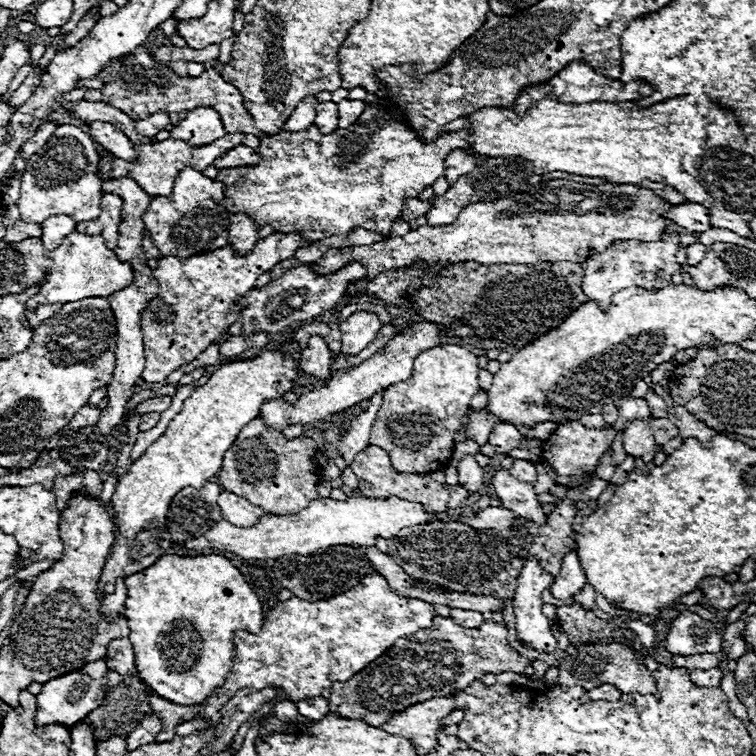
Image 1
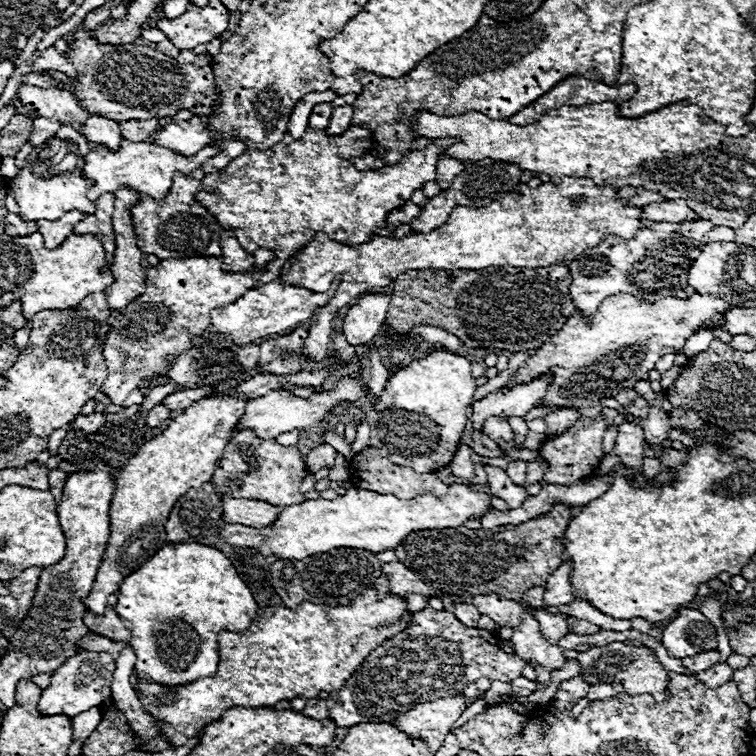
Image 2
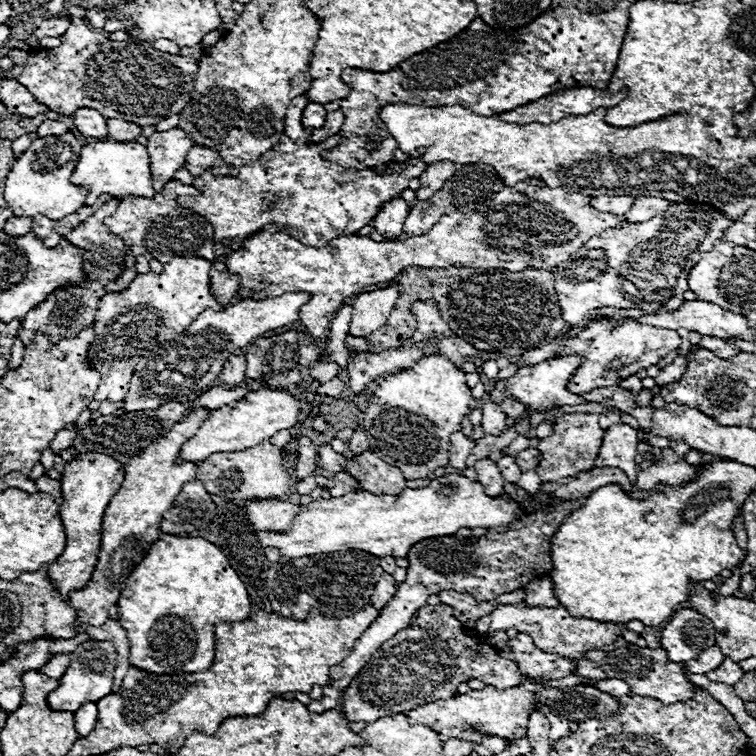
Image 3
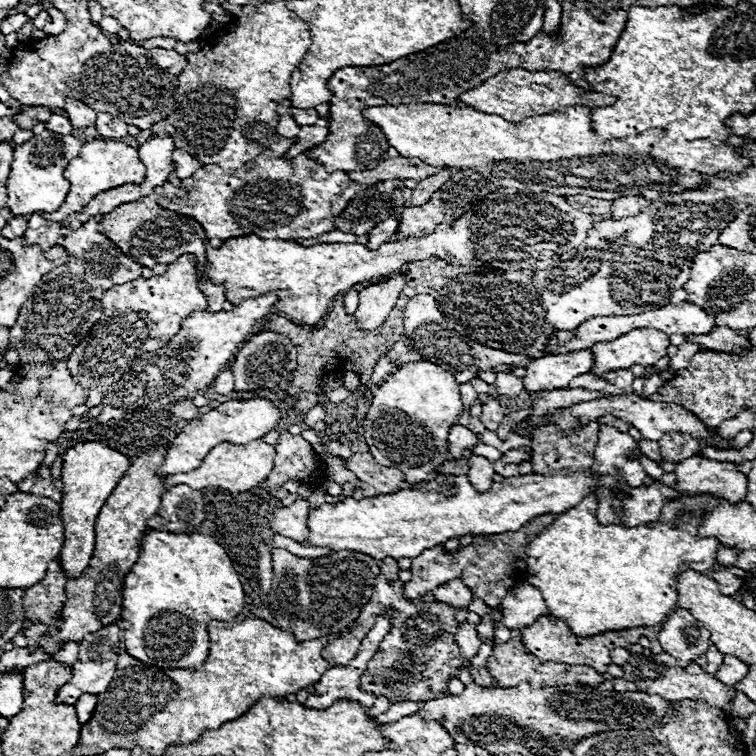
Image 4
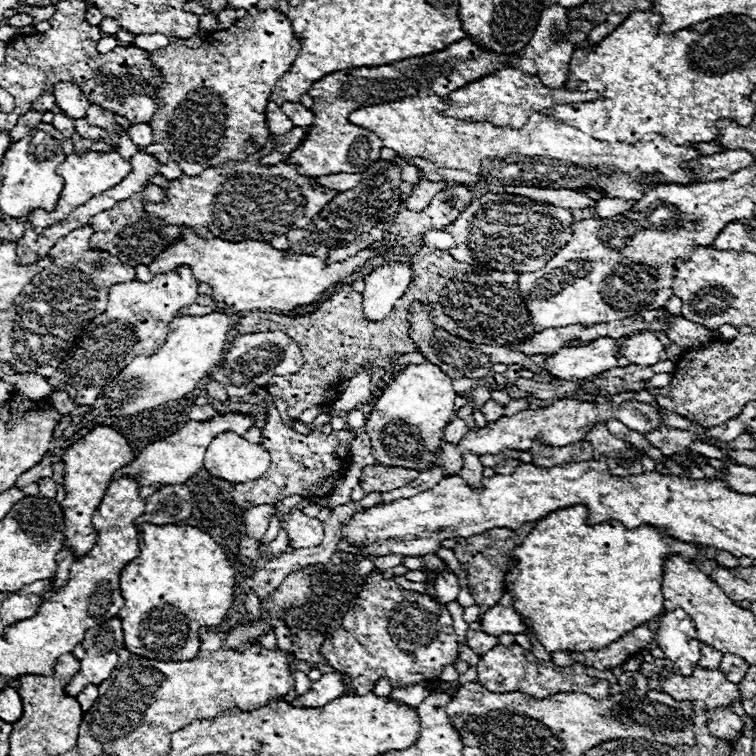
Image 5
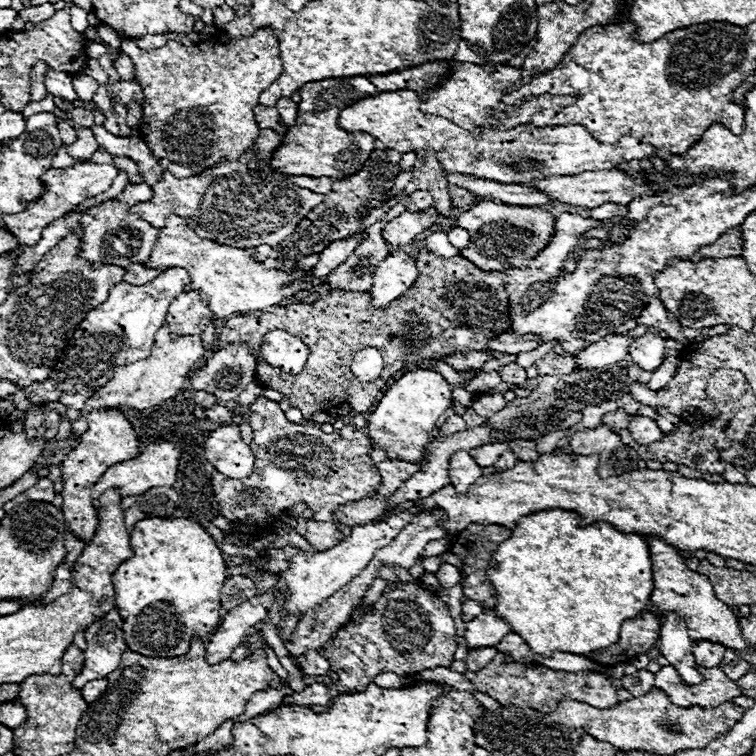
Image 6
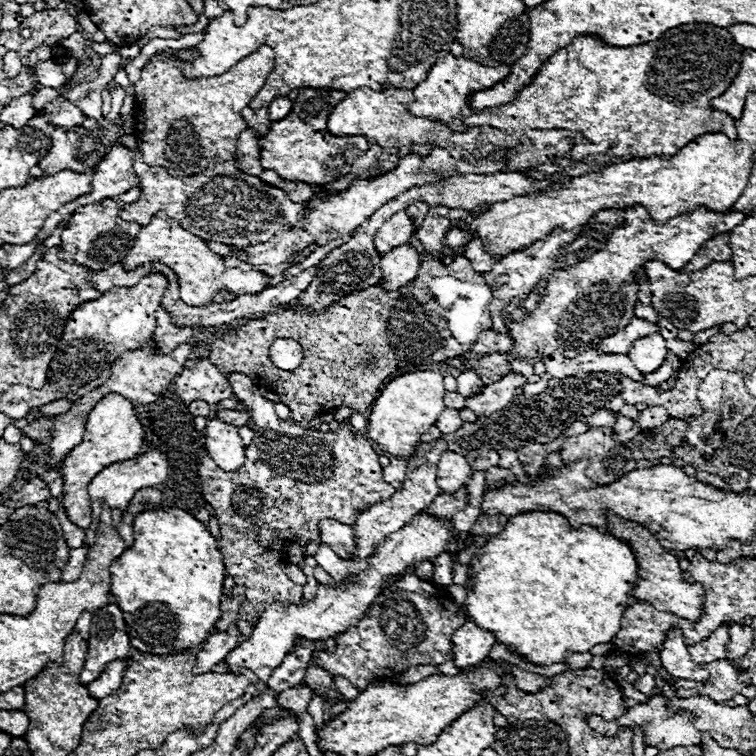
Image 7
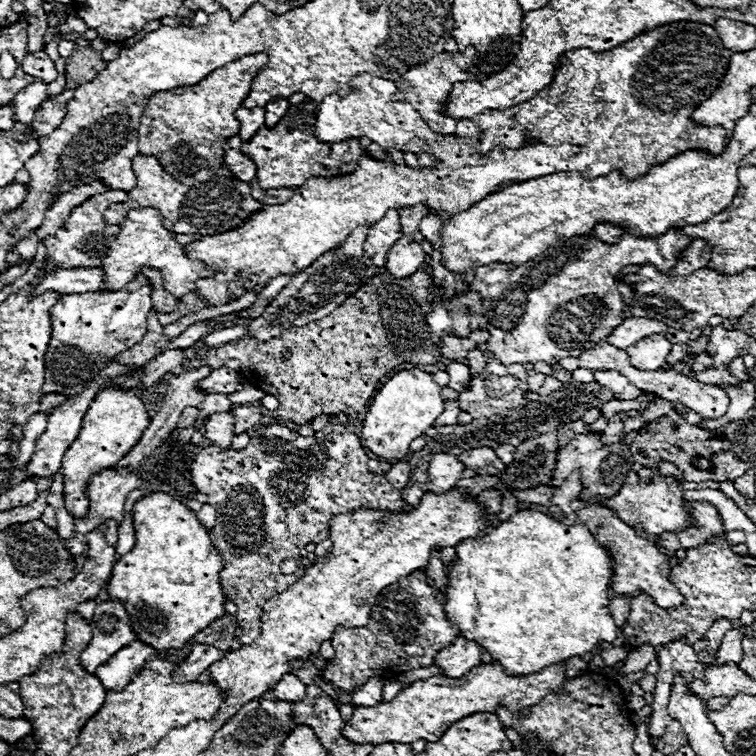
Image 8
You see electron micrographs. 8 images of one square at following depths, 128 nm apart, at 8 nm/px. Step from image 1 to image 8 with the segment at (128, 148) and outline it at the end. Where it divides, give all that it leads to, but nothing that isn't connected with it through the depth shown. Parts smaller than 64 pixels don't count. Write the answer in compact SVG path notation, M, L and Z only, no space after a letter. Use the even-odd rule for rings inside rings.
M44 50L40 52L32 52L32 54L26 54L26 58L20 62L20 68L34 76L34 78L40 78L44 82L52 82L58 74L56 74L56 68L54 68L54 62L48 58L48 54Z

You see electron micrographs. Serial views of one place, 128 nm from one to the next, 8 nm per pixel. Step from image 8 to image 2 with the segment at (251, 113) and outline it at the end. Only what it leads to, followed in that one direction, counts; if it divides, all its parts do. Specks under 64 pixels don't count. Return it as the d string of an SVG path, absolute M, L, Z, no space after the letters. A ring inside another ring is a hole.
M326 90L322 94L306 94L306 98L298 100L298 106L294 106L294 114L290 114L290 126L288 126L288 134L292 138L302 138L302 134L308 130L308 116L310 110L318 104L318 102L332 102L336 96L334 92Z

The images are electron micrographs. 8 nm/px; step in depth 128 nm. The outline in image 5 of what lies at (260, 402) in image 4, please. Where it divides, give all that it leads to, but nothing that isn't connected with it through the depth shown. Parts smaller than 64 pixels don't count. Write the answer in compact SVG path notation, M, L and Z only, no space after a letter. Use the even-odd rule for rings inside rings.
M218 414L214 420L208 420L208 422L188 422L180 432L146 446L142 454L130 464L126 464L124 468L120 468L112 480L124 478L124 476L132 476L132 478L138 476L140 486L184 484L190 476L194 476L202 468L204 452L212 438L216 438L220 432L226 432L226 430L234 430L238 436L242 436L246 430L250 430L250 426L254 426L254 422L256 422L254 416L244 416L244 414Z

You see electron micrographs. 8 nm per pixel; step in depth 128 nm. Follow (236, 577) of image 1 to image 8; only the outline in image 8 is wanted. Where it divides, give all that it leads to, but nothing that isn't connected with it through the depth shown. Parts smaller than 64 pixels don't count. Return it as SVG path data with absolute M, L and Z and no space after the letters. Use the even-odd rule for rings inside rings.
M164 492L142 496L132 512L136 546L114 562L106 590L120 600L130 614L138 640L156 650L184 648L202 626L224 614L226 596L218 572L222 556L212 546L208 530L198 522L196 512Z

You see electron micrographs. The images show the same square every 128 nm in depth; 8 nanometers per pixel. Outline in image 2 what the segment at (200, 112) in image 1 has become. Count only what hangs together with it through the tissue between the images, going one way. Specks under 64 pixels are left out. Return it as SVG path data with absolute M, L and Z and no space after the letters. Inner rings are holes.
M194 116L186 122L162 126L154 138L154 144L170 148L174 154L188 158L190 154L202 150L210 140L212 136L206 132L204 122L198 116Z

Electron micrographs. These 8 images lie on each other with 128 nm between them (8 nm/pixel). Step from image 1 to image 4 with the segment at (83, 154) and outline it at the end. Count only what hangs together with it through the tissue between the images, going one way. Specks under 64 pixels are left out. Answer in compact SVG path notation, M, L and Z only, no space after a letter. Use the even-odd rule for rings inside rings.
M44 130L40 136L32 136L28 142L14 148L14 162L10 166L10 174L6 180L6 196L8 208L14 216L30 216L36 212L56 212L68 190L70 182L64 178L64 168L70 158L78 154L80 140L74 136L62 136L50 130Z

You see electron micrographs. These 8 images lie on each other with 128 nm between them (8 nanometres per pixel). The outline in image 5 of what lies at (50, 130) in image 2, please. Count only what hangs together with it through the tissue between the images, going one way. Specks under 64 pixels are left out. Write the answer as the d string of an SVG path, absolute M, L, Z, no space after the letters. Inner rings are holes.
M56 114L54 120L52 120L52 124L54 124L54 128L60 130L66 138L70 138L70 136L74 134L74 120L68 118L68 116L64 116L64 114Z

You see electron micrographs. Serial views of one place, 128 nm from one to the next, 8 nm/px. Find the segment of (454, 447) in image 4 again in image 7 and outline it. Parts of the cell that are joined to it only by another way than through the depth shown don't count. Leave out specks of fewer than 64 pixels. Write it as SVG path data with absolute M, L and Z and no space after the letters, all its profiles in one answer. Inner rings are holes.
M446 408L446 410L438 416L436 428L438 428L442 434L448 434L450 430L458 430L458 426L462 426L462 420L460 420L460 416L458 416L458 410Z

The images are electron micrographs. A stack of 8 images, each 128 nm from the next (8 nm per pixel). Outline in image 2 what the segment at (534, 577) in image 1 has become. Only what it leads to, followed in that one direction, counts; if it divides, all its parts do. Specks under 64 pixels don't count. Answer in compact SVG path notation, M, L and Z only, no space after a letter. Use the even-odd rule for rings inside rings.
M530 614L522 616L522 626L518 626L514 630L514 636L510 638L510 642L514 644L514 654L516 656L526 660L528 664L534 662L548 672L560 670L566 662L566 658L562 654L562 648L550 644L540 634L540 626L538 626L538 622L534 622L534 618Z

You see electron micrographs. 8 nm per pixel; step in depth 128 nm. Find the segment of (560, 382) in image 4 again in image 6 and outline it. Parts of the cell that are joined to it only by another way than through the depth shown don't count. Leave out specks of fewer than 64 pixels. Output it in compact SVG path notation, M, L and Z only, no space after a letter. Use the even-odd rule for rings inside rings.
M610 334L604 336L600 342L594 342L576 354L578 368L606 368L620 360L628 358L628 346L634 342L630 334Z

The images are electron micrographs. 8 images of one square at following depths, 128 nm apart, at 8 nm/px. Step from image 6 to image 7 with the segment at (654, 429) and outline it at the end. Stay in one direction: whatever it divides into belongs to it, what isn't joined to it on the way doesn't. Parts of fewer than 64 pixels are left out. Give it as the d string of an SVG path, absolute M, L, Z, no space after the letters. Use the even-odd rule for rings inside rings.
M618 416L616 424L612 426L612 438L614 438L616 442L628 442L630 438L634 438L636 434L642 434L642 432L644 432L644 430L636 428L634 420L630 420L630 418L626 418L626 416Z

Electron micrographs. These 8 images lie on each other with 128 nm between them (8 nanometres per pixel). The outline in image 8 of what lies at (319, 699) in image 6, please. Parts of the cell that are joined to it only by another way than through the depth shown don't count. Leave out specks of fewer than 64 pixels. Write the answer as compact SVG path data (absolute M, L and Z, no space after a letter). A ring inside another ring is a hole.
M286 674L282 678L282 682L278 682L274 688L272 688L274 696L278 700L288 700L288 702L300 702L304 696L306 696L306 686L294 676L294 674Z

